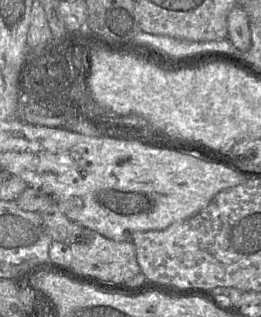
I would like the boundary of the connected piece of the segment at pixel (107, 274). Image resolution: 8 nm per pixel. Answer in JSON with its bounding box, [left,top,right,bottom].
[70,227,141,283]

